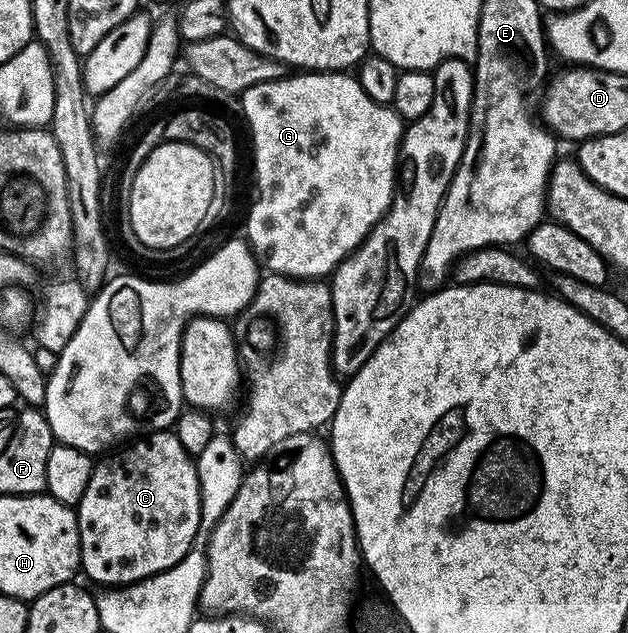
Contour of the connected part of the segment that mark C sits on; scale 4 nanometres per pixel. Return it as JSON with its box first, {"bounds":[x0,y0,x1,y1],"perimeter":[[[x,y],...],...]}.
{"bounds":[77,430,203,589],"perimeter":[[[174,430],[152,431],[142,437],[136,438],[134,441],[128,442],[124,447],[127,447],[124,451],[116,450],[114,453],[100,458],[103,460],[100,463],[98,460],[92,466],[89,485],[85,485],[85,493],[77,504],[81,571],[84,576],[87,574],[93,582],[100,583],[98,586],[103,589],[125,587],[128,583],[136,583],[142,579],[152,578],[157,573],[161,573],[165,569],[177,565],[177,561],[181,561],[185,557],[185,553],[189,553],[191,548],[195,546],[195,534],[201,529],[199,518],[203,510],[201,509],[201,493],[199,492],[199,482],[197,481],[195,460],[189,453],[185,453],[181,441],[177,441]]]}

